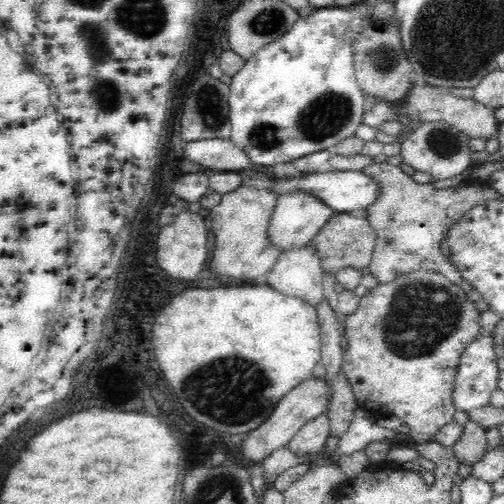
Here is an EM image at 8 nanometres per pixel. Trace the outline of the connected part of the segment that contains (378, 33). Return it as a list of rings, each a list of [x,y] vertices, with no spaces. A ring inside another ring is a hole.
[[[373,15],[363,18],[363,25],[357,37],[351,42],[355,76],[364,94],[379,101],[402,104],[413,87],[414,72],[400,39],[400,21],[393,16],[390,20]]]

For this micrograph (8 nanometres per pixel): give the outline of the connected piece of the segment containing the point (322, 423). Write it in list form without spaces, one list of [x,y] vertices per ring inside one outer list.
[[[323,413],[306,422],[290,440],[287,448],[297,456],[316,454],[323,450],[329,435],[331,435],[329,417]]]

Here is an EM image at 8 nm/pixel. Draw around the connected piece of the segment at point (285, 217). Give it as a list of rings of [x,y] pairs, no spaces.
[[[308,191],[282,193],[278,196],[276,206],[274,206],[274,214],[268,227],[268,241],[272,241],[280,249],[280,252],[292,247],[307,245],[334,216],[334,213],[335,210]]]

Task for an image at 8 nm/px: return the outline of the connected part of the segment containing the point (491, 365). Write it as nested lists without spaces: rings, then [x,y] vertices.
[[[490,332],[488,335],[481,336],[470,342],[462,352],[460,366],[458,366],[458,372],[456,372],[456,380],[454,380],[454,386],[452,386],[452,399],[455,410],[469,413],[474,408],[489,405],[492,390],[496,390],[499,372],[498,356],[496,356],[494,346],[496,346],[496,342]]]

